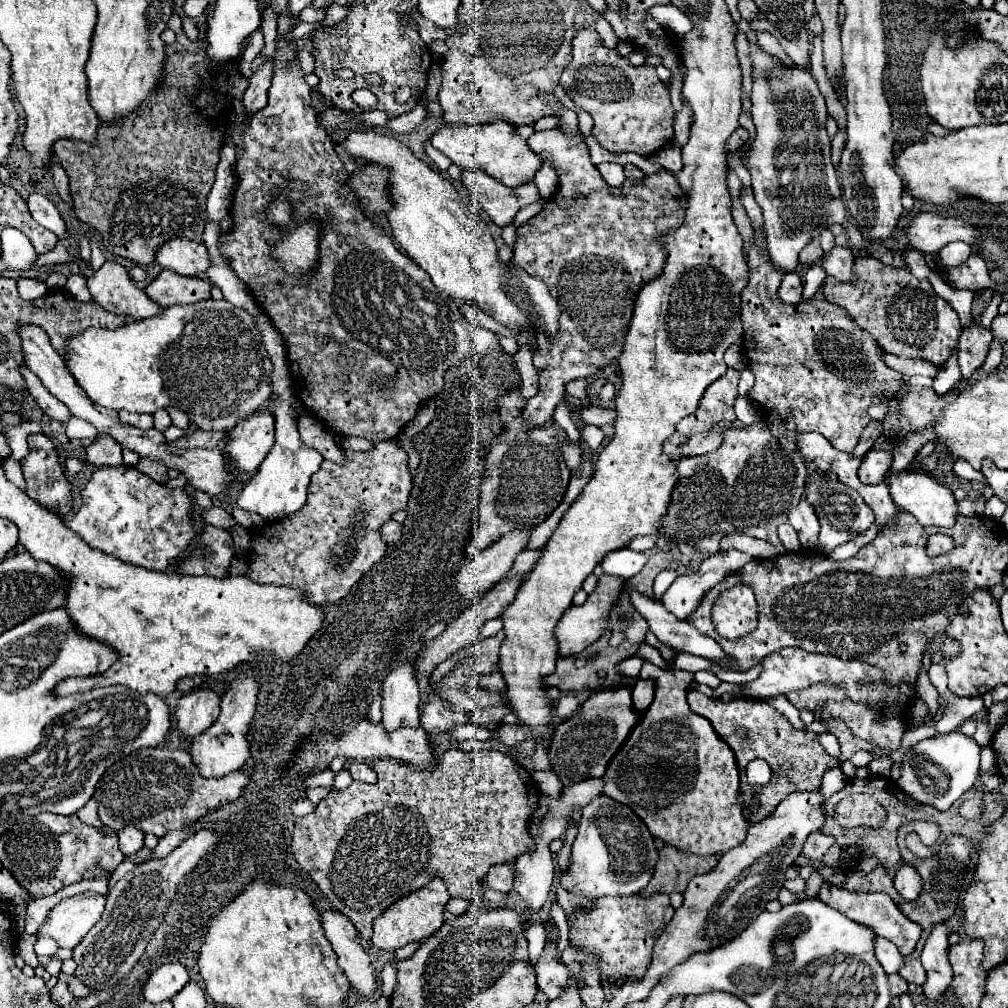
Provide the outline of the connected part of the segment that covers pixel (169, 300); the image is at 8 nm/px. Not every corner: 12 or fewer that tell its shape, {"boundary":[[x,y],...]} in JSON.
{"boundary":[[170,269],[144,289],[160,307],[210,299],[212,283]]}

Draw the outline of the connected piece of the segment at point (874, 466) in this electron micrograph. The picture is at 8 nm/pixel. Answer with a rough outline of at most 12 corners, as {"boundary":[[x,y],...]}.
{"boundary":[[870,449],[858,477],[868,485],[882,483],[892,451]]}

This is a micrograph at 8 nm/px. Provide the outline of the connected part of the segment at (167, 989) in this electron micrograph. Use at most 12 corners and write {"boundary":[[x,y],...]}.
{"boundary":[[178,963],[160,965],[144,985],[146,1001],[172,999],[188,981]]}

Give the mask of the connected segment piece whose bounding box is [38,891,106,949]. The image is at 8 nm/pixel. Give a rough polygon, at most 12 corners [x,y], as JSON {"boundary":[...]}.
{"boundary":[[106,897],[62,899],[38,935],[74,949],[102,917]]}

